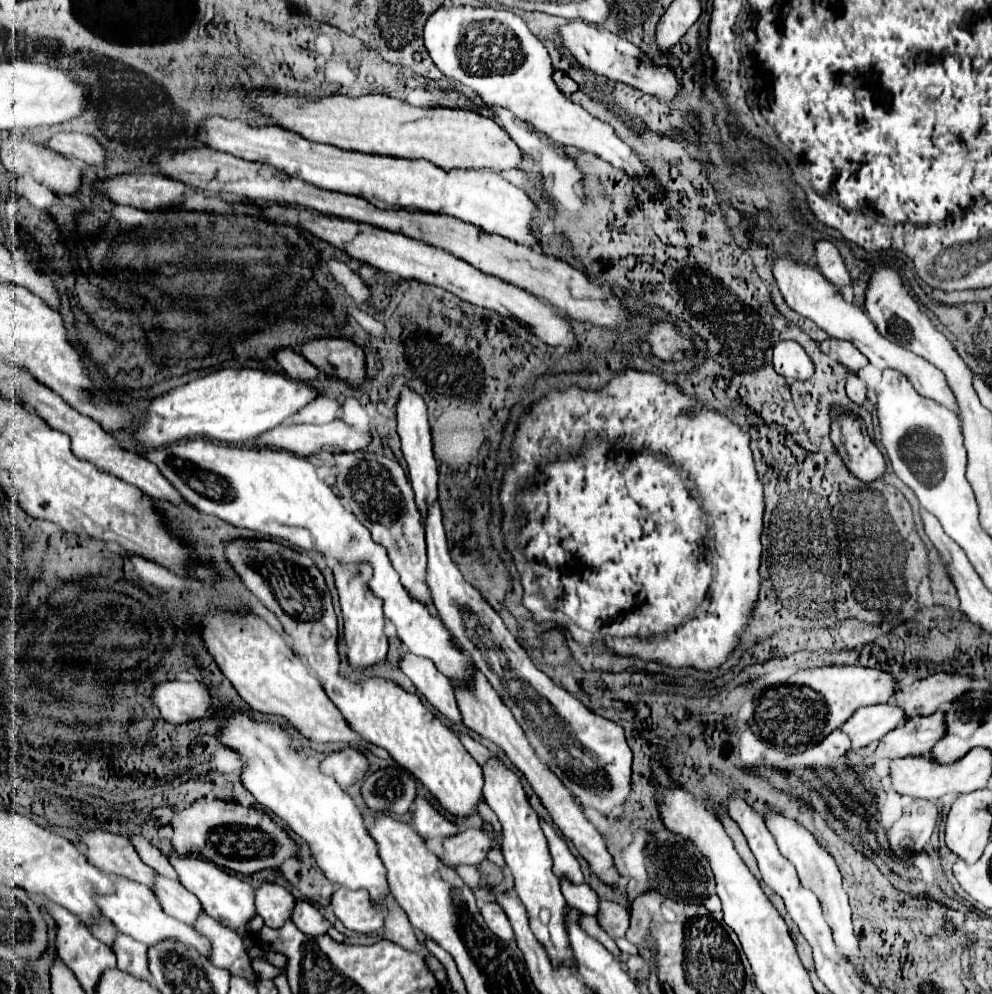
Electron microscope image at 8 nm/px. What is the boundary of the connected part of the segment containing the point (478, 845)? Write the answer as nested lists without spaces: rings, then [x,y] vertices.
[[[468,829],[442,841],[444,853],[440,855],[440,861],[454,869],[460,865],[480,865],[492,843],[494,839],[484,829]]]

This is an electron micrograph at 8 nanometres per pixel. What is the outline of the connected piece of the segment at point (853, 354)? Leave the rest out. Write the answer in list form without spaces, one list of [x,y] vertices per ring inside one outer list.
[[[824,339],[824,341],[818,341],[818,347],[822,353],[834,355],[836,361],[850,371],[860,371],[864,365],[868,365],[866,357],[862,353],[858,353],[858,349],[854,349],[848,341]]]

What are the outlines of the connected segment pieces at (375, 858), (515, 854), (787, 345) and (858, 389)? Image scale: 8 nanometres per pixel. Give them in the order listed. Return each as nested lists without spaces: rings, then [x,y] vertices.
[[[236,713],[222,725],[218,737],[248,759],[242,771],[244,787],[266,811],[306,841],[322,875],[346,889],[366,889],[372,905],[386,907],[386,897],[390,895],[386,867],[350,795],[332,777],[318,773],[316,765],[306,767],[306,757],[290,747],[290,735],[276,723],[258,723],[248,715]]]
[[[490,759],[488,765],[484,767],[484,799],[490,805],[490,809],[496,813],[502,833],[504,833],[504,843],[502,843],[502,853],[506,859],[506,865],[514,877],[514,891],[520,897],[522,905],[526,907],[528,913],[528,923],[536,939],[542,943],[546,949],[552,967],[566,965],[570,971],[576,969],[576,959],[570,947],[568,931],[566,931],[566,899],[560,891],[560,881],[552,873],[552,857],[548,853],[548,843],[546,837],[538,825],[538,815],[532,809],[532,805],[526,799],[526,793],[520,785],[520,779],[502,765],[498,759]]]
[[[782,341],[774,347],[774,369],[786,381],[808,381],[814,375],[812,359],[794,341]]]
[[[854,373],[848,375],[848,381],[846,381],[846,393],[848,393],[848,397],[850,397],[852,401],[856,401],[856,403],[860,403],[860,405],[864,405],[864,403],[868,401],[868,389],[866,389],[866,383],[864,383],[858,375],[854,375]]]

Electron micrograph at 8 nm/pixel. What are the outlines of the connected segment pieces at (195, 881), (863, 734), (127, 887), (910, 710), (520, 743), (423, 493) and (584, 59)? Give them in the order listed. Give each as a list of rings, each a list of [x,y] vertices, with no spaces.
[[[170,857],[170,863],[178,871],[180,883],[200,899],[204,911],[210,913],[212,919],[216,919],[218,923],[226,925],[232,931],[246,929],[248,921],[254,919],[254,915],[256,915],[254,887],[250,883],[238,879],[232,873],[226,873],[222,867],[218,867],[206,859],[200,859],[200,857]]]
[[[872,705],[858,709],[844,725],[842,731],[850,737],[852,749],[866,747],[878,739],[882,739],[890,729],[904,723],[902,711],[896,705]]]
[[[120,879],[120,881],[116,881],[116,893],[108,895],[108,897],[98,897],[98,905],[100,905],[102,913],[114,923],[114,927],[120,933],[126,933],[126,935],[134,937],[136,941],[146,943],[148,947],[152,947],[152,945],[156,945],[160,941],[172,939],[172,941],[182,943],[184,947],[190,947],[190,949],[198,951],[206,959],[210,959],[210,949],[212,949],[210,941],[202,933],[198,933],[194,927],[188,927],[186,923],[166,915],[162,905],[156,901],[154,893],[150,889],[146,889],[144,885]]]
[[[934,673],[926,679],[920,679],[912,685],[902,685],[894,693],[896,705],[904,711],[906,719],[916,715],[932,715],[940,709],[940,705],[954,701],[968,691],[970,677],[950,675],[950,673]]]
[[[478,673],[478,685],[474,685],[474,693],[458,693],[458,689],[454,689],[454,691],[456,691],[456,697],[458,697],[458,707],[462,709],[464,725],[468,729],[476,731],[480,737],[484,737],[488,741],[494,741],[506,753],[506,757],[512,761],[512,765],[528,779],[534,793],[538,795],[538,799],[542,801],[546,811],[550,813],[552,821],[558,825],[560,833],[566,839],[570,839],[574,843],[576,851],[588,861],[592,875],[596,875],[604,885],[608,885],[612,889],[620,889],[620,879],[622,877],[620,877],[620,873],[618,873],[618,869],[614,865],[612,855],[606,849],[606,841],[596,831],[596,827],[586,819],[580,805],[572,797],[572,793],[566,791],[562,781],[558,781],[558,777],[536,757],[534,749],[530,747],[530,743],[524,737],[522,727],[518,725],[514,715],[510,713],[510,709],[506,709],[506,705],[500,701],[498,693],[494,693],[494,689],[490,689],[490,683]]]
[[[408,387],[402,391],[398,401],[398,435],[402,439],[402,453],[408,465],[408,479],[414,489],[416,505],[422,515],[422,525],[426,523],[426,511],[428,505],[432,505],[438,499],[438,465],[432,455],[432,437],[430,437],[430,425],[428,425],[428,409],[420,395],[410,391]]]
[[[572,21],[572,23],[558,27],[558,35],[562,39],[562,45],[574,55],[574,59],[582,67],[586,67],[598,75],[604,75],[608,79],[616,79],[616,81],[622,81],[626,85],[632,85],[634,89],[650,93],[662,101],[672,101],[674,95],[678,93],[678,77],[674,75],[672,69],[656,65],[638,47],[630,45],[630,41],[626,41],[626,39],[622,39],[610,31],[596,29],[594,25],[584,23],[584,21]]]

